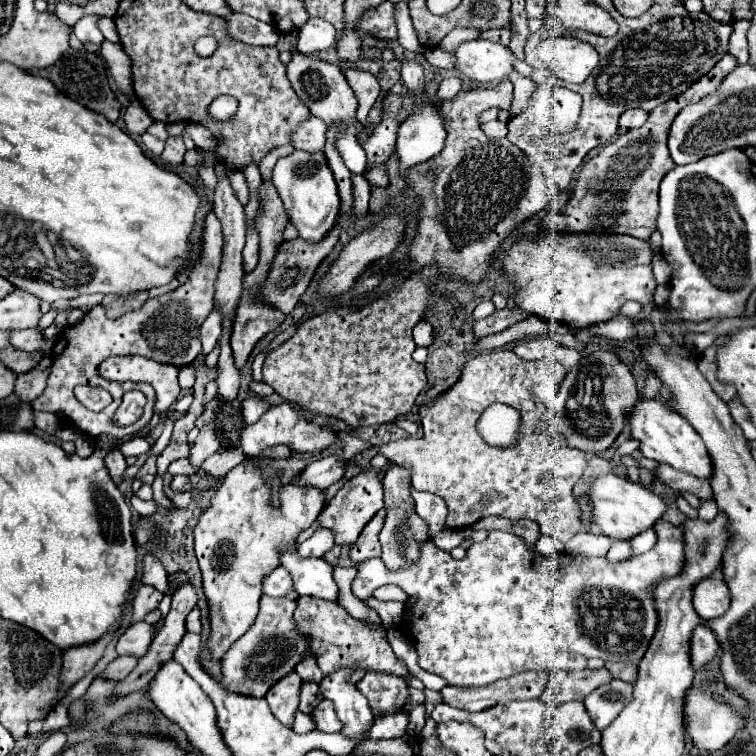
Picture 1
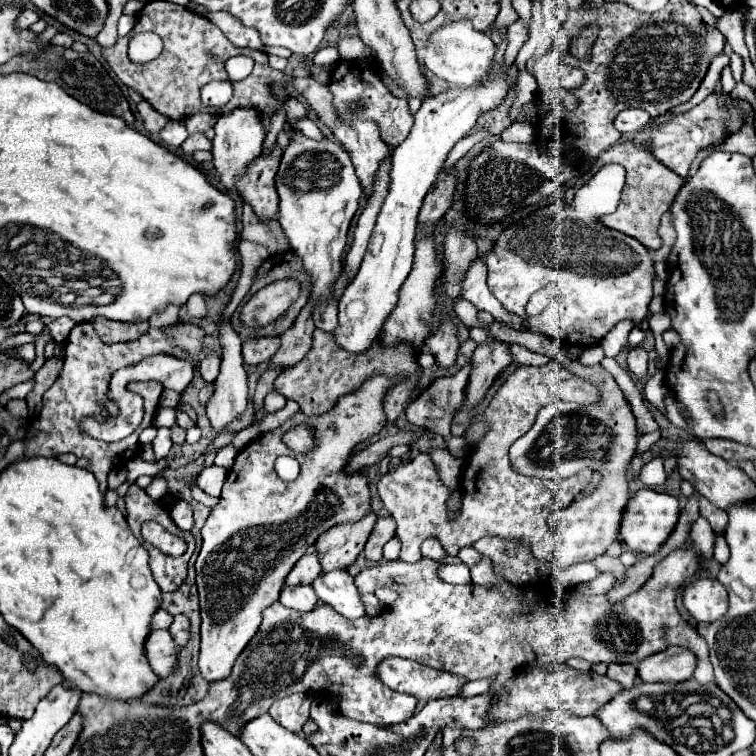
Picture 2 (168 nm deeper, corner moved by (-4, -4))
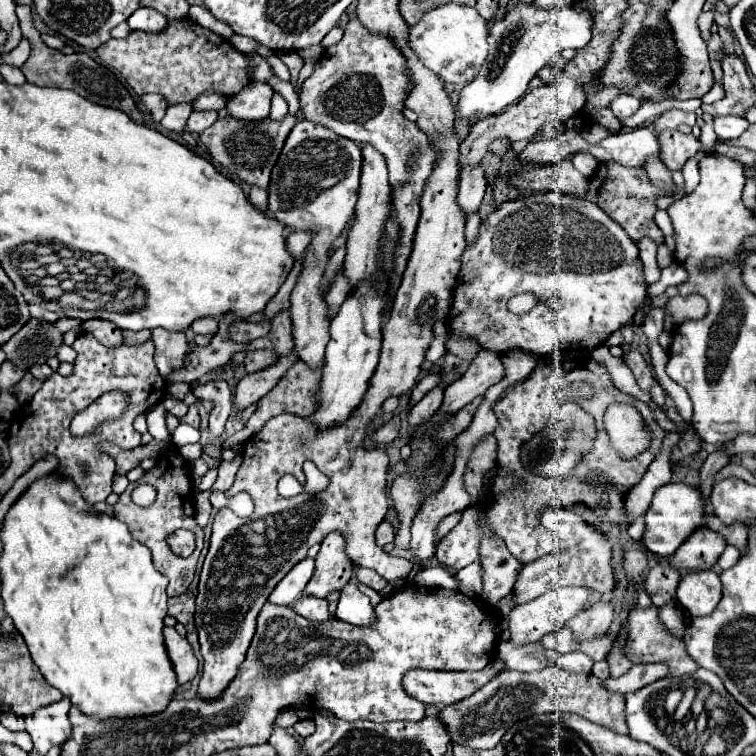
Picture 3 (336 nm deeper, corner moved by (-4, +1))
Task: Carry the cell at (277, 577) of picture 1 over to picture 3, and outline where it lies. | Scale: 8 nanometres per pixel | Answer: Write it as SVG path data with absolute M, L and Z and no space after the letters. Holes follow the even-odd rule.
M314 596L298 598L292 604L292 610L296 610L300 616L304 616L312 622L326 622L328 618L332 618L330 612L328 612L328 602L320 600L320 598L314 598Z

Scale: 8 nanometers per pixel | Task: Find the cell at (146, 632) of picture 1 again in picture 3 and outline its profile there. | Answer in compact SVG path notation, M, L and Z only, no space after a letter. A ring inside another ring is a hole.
M164 628L164 638L166 638L166 648L168 648L168 656L174 664L176 676L180 684L190 682L196 672L198 672L198 660L192 652L192 646L186 638L182 638L176 628Z

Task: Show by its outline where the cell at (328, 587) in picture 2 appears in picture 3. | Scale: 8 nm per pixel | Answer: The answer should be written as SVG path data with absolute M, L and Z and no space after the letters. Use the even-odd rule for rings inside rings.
M356 584L344 586L340 594L336 618L352 626L372 626L372 622L376 620L370 600L356 588Z

